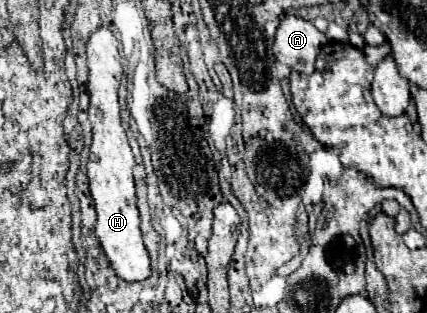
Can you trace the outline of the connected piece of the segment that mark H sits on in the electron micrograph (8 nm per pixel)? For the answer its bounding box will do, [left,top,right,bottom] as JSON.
[87,26,151,282]

